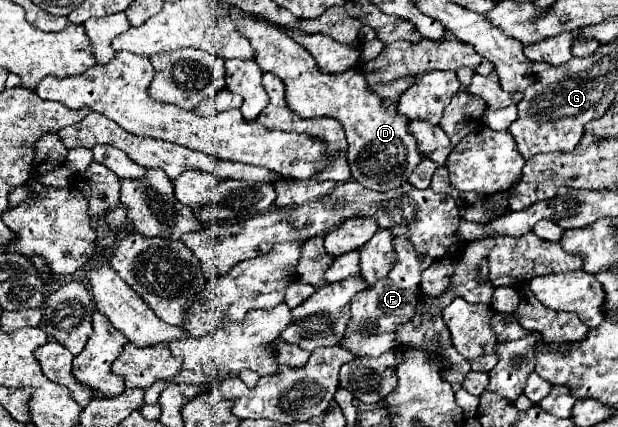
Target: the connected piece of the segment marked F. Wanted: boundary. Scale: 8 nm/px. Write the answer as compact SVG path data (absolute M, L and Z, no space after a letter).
M393 237L393 247L395 247L395 265L391 273L381 279L379 283L371 285L369 289L361 291L357 295L357 309L351 309L351 321L345 331L345 339L341 341L343 347L353 351L357 357L379 357L391 347L395 347L395 327L407 323L411 319L411 313L415 313L415 303L419 301L419 283L421 283L421 273L433 263L431 257L425 257L423 265L423 255L407 243L407 239Z

